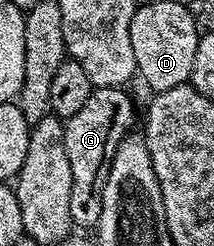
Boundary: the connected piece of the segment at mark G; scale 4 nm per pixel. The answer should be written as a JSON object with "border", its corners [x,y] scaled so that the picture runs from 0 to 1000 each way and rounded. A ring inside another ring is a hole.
{"border":[[[575,354],[435,358],[421,398],[383,415],[364,463],[299,488],[308,642],[327,642],[327,707],[346,740],[327,756],[327,886],[360,931],[444,931],[477,870],[477,772],[495,772],[495,724],[551,593],[621,533],[636,439]]]}

